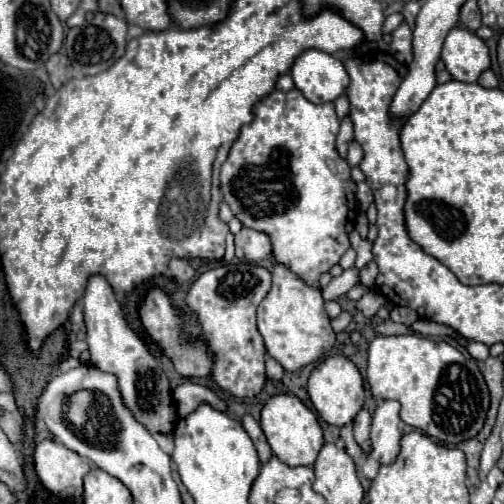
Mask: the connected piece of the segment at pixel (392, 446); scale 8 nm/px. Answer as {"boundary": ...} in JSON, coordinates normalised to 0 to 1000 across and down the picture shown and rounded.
{"boundary":[[[770,792],[770,796],[758,796],[738,823],[738,859],[734,859],[738,899],[734,907],[758,923],[778,919],[794,895],[798,851],[794,851],[790,815],[794,815],[794,800],[782,792]]]}

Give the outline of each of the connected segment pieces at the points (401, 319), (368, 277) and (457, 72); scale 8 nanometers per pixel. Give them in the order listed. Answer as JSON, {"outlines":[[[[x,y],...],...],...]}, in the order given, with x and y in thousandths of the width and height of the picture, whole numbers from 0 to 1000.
{"outlines":[[[[800,607],[792,611],[798,613],[788,613],[786,625],[780,615],[774,619],[774,631],[780,637],[813,647],[831,631],[829,623],[813,609]]],[[[734,518],[734,522],[714,538],[714,562],[726,565],[726,569],[738,569],[742,558],[746,558],[746,546],[750,546],[750,526],[746,526],[746,518]]],[[[901,54],[881,81],[881,129],[905,161],[940,165],[972,133],[968,93],[944,65]]]]}

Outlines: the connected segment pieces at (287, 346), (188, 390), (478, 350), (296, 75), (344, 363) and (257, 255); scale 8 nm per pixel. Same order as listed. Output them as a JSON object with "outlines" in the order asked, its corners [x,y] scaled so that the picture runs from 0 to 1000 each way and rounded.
{"outlines":[[[[556,522],[540,538],[540,569],[532,585],[512,605],[512,657],[524,669],[532,704],[567,736],[591,736],[595,728],[623,720],[667,681],[667,661],[655,649],[635,573],[603,562],[587,542]]],[[[369,756],[369,760],[353,764],[341,776],[341,796],[345,796],[345,812],[349,812],[353,827],[369,827],[397,800],[413,800],[413,804],[437,812],[437,815],[448,815],[448,804],[429,788],[425,776],[417,776],[409,764],[381,760],[381,756]]],[[[929,673],[925,677],[925,692],[929,692],[929,700],[940,708],[940,712],[964,712],[972,700],[968,700],[968,688],[960,685],[960,681],[952,681],[952,677],[937,677],[937,673]]],[[[607,97],[575,133],[587,173],[619,204],[667,200],[690,173],[690,145],[675,117],[631,97]]],[[[655,704],[647,708],[611,748],[611,784],[635,819],[635,827],[667,847],[679,847],[687,839],[698,839],[706,819],[722,804],[722,752],[710,736],[710,728],[679,708],[679,704]]],[[[480,450],[468,466],[468,510],[480,518],[520,518],[540,502],[536,470],[520,458]]]]}

